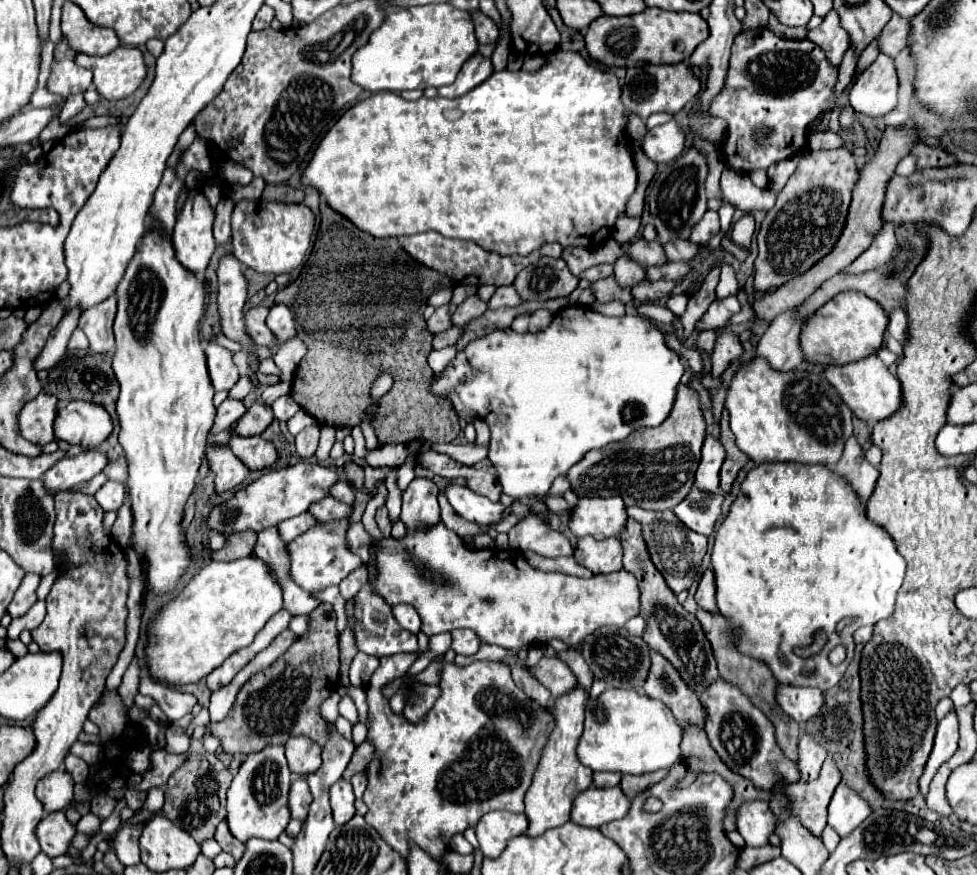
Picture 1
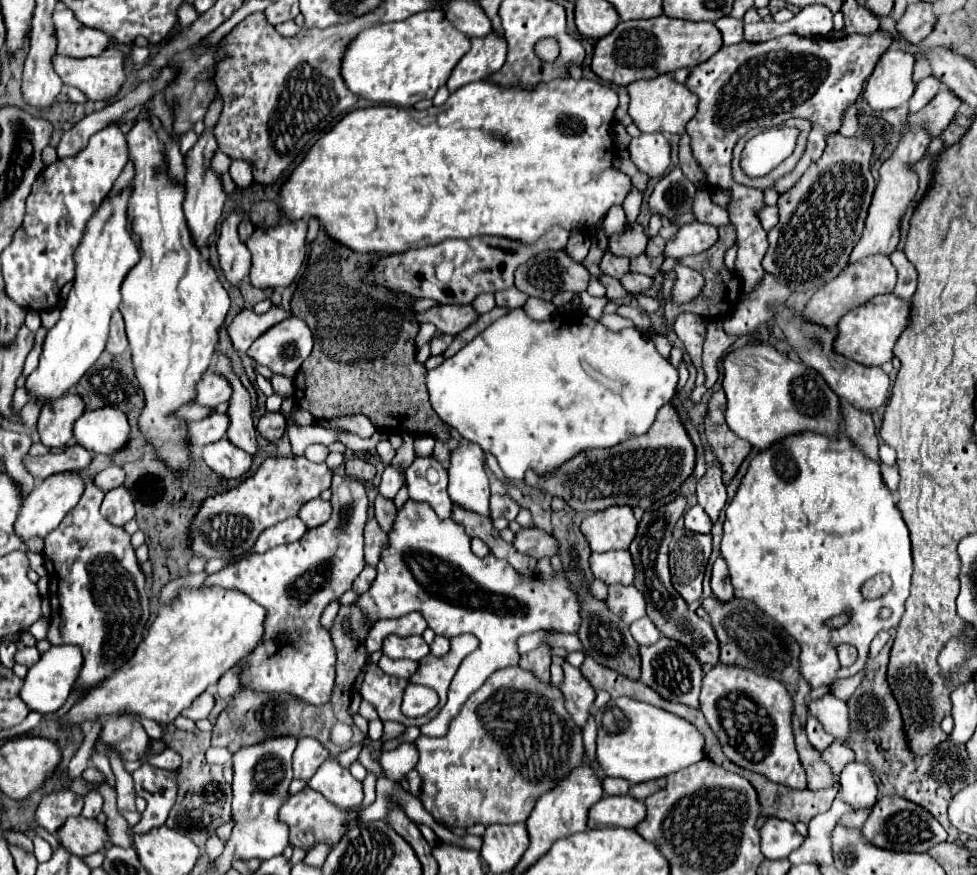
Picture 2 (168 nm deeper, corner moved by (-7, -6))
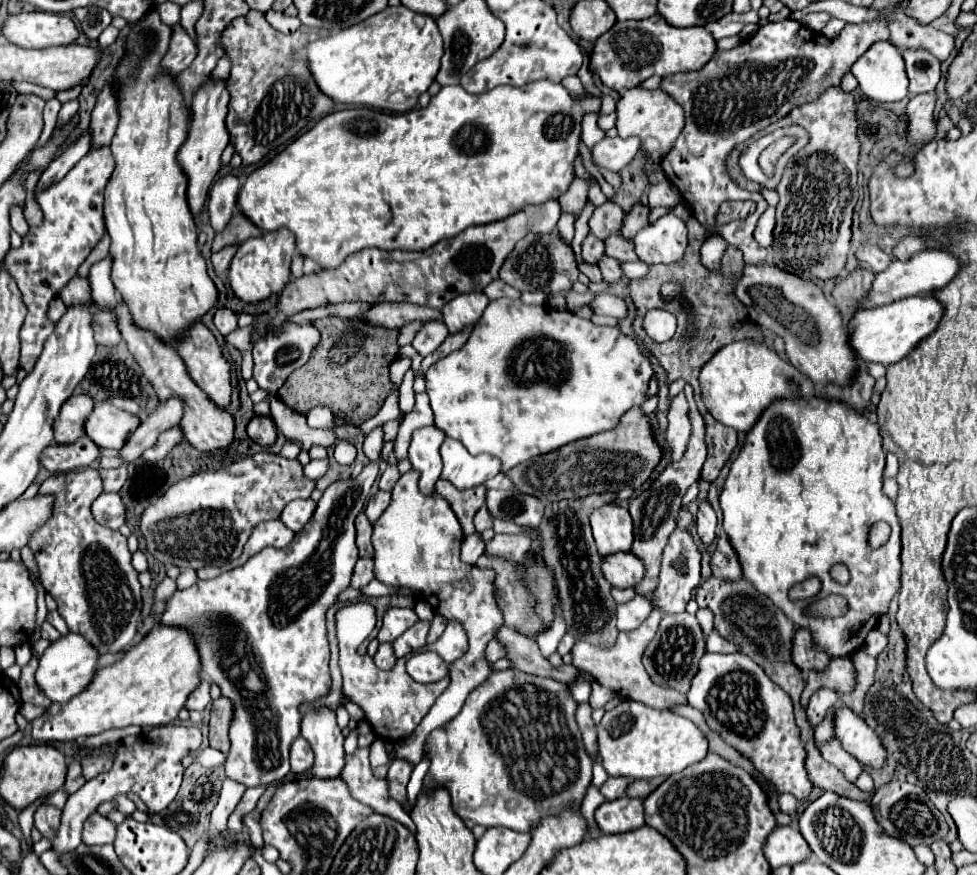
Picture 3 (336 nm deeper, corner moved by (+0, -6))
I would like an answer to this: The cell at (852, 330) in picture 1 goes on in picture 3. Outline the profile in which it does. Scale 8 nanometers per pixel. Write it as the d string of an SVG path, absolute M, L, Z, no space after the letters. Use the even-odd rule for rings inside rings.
M912 295L878 309L862 309L850 321L850 347L866 363L892 365L904 359L924 337L928 337L942 317L942 305L930 295Z

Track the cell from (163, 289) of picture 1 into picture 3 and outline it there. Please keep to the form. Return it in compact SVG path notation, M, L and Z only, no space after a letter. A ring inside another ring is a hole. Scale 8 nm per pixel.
M156 11L150 13L146 21L138 21L138 25L132 25L132 31L126 37L126 55L112 79L118 93L122 93L122 105L120 123L110 143L112 155L116 159L116 169L106 185L104 221L112 237L112 283L122 295L122 301L128 305L134 325L154 333L162 343L174 347L174 343L178 343L178 339L182 339L184 333L216 305L218 289L208 275L204 257L196 247L198 233L194 217L186 203L186 177L176 161L176 151L188 135L190 113L184 107L174 79L170 79L166 73L160 73L158 69L158 61L164 57L170 37L172 27L162 25Z

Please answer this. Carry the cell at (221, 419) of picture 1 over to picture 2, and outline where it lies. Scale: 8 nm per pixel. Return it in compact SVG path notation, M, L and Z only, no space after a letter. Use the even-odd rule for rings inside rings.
M211 415L211 417L205 417L201 421L189 423L189 445L193 449L197 449L197 453L199 453L199 449L203 445L225 437L227 425L229 425L227 415Z

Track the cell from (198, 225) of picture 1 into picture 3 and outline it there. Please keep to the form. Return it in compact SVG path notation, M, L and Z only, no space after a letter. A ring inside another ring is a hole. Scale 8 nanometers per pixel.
M210 81L194 95L188 137L176 155L184 175L188 177L188 207L194 215L200 215L204 205L206 205L210 187L212 187L214 177L220 169L220 155L228 145L228 133L226 133L226 125L224 125L224 119L228 113L228 99L230 97L226 93L224 83L212 85Z

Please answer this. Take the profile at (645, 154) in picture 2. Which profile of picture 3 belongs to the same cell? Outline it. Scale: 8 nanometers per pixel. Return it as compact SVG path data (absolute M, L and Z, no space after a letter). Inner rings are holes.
M604 137L592 151L592 161L596 165L604 165L612 171L622 171L628 167L640 153L642 143L638 137L622 139L622 137Z

